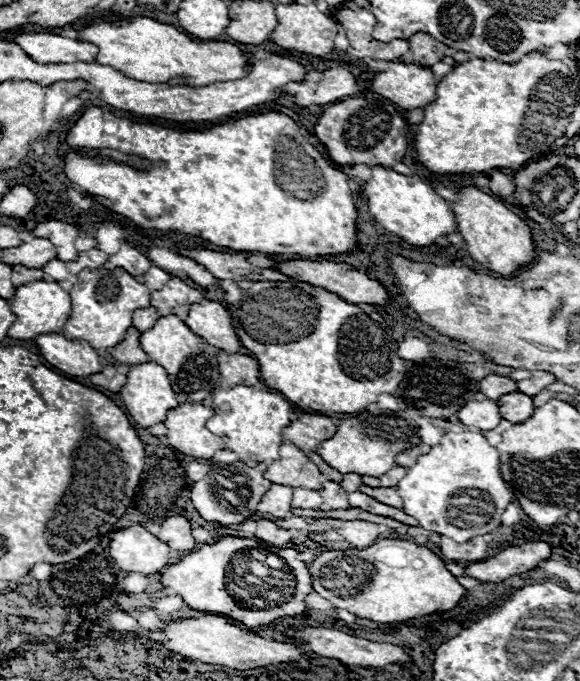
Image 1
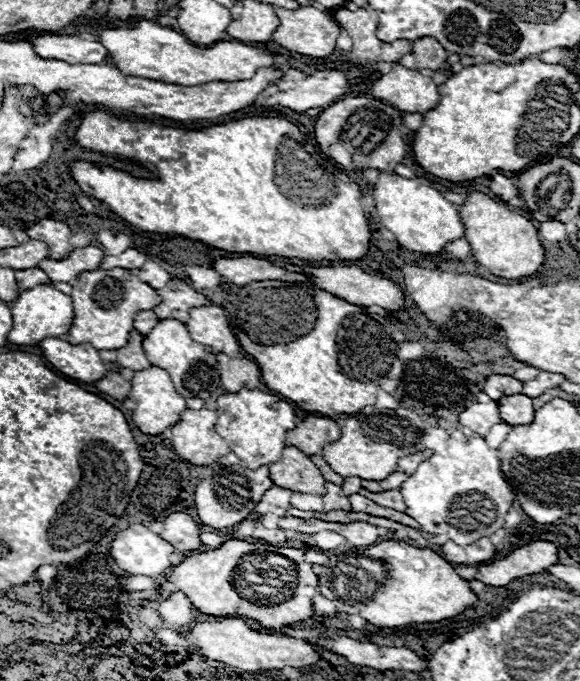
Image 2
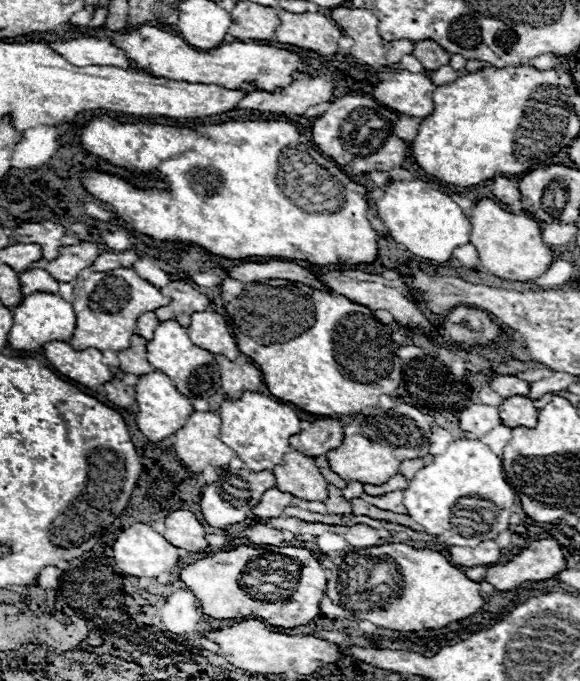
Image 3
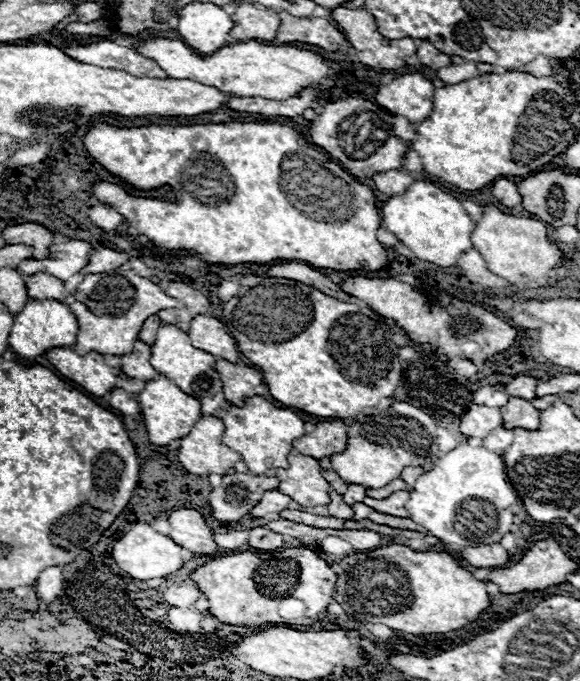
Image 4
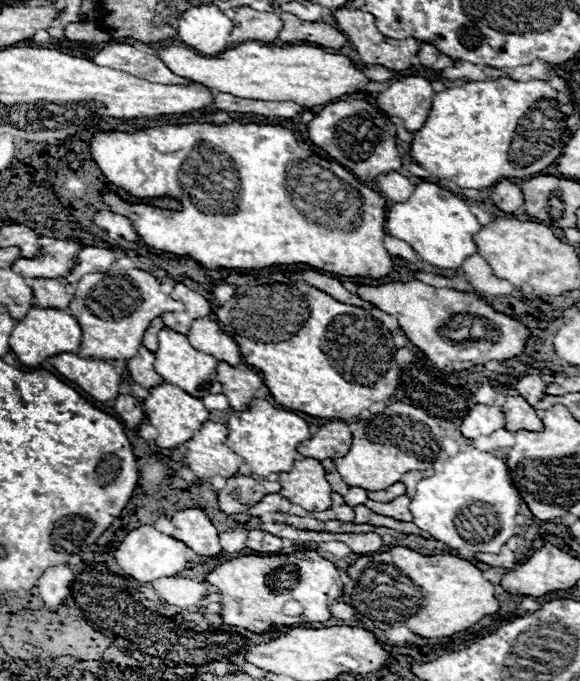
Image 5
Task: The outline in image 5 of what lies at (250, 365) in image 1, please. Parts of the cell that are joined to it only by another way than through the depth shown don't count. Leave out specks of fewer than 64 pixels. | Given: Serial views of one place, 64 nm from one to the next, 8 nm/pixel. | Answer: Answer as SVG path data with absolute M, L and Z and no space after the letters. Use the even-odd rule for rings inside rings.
M218 362L216 370L218 370L220 382L224 386L222 394L228 398L228 402L234 410L242 410L256 396L256 390L264 384L262 376L250 368L240 370L226 362Z

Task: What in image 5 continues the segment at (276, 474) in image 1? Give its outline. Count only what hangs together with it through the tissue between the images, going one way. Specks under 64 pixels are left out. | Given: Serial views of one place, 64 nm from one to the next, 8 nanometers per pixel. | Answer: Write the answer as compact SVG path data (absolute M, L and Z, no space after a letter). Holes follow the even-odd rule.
M298 458L290 472L278 474L278 482L282 486L280 494L304 510L326 510L332 504L332 488L324 476L326 472L320 462Z

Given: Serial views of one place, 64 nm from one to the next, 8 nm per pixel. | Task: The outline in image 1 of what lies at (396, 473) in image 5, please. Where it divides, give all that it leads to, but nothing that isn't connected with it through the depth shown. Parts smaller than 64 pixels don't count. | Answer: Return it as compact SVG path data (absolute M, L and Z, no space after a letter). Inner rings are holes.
M360 414L340 420L336 434L324 440L324 444L316 448L316 454L320 454L332 468L336 468L342 474L348 474L348 472L356 472L360 476L386 474L394 466L396 454L406 448L412 448L412 440L380 440L380 436L368 436L368 424L364 424L364 420L368 420L368 416L360 416Z

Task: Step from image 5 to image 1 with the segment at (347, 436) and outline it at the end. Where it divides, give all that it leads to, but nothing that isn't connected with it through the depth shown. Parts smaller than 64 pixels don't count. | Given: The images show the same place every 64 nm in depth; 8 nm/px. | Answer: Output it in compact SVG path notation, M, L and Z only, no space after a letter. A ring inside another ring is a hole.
M302 412L296 420L292 420L292 424L288 424L288 428L284 428L282 436L284 440L298 446L302 452L314 452L318 444L332 438L334 432L336 424L332 422L332 418L324 414Z

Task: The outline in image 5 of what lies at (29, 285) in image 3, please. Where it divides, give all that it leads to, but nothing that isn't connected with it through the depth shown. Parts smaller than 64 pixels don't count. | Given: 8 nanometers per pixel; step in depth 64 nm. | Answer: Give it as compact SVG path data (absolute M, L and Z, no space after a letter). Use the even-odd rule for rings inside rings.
M30 278L28 286L32 288L32 294L34 294L38 306L68 310L72 296L66 292L66 288L60 280L56 280L56 278Z

